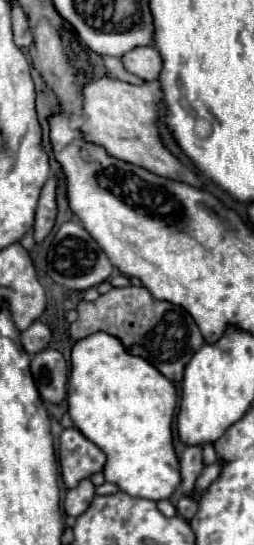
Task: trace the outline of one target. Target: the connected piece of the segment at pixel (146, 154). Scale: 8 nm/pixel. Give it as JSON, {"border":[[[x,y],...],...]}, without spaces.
{"border":[[[101,76],[93,82],[87,82],[81,88],[81,96],[83,96],[81,134],[85,142],[103,146],[109,156],[141,166],[157,176],[179,180],[191,186],[201,186],[201,180],[191,170],[187,170],[173,154],[169,154],[169,150],[159,140],[159,130],[155,124],[161,108],[161,84],[157,80],[135,86],[117,80],[113,76]]]}

